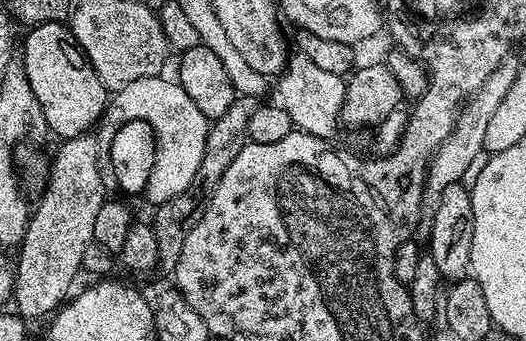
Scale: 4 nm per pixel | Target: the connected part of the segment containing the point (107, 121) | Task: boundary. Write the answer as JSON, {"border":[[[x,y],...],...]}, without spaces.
{"border":[[[158,75],[153,78],[141,78],[131,81],[117,91],[108,102],[106,110],[97,127],[97,169],[103,187],[109,191],[116,188],[110,159],[110,147],[115,133],[131,120],[147,121],[154,131],[156,149],[152,171],[143,192],[154,206],[159,206],[169,198],[175,197],[193,181],[197,168],[201,165],[205,141],[210,127],[208,119],[197,105],[190,101],[178,82],[163,79]]]}

